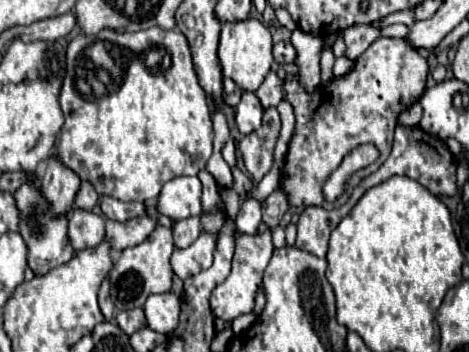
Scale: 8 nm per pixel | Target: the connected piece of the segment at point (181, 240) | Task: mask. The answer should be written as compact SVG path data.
M194 216L194 218L184 218L184 220L178 220L174 222L174 246L176 248L186 248L190 246L202 232L200 228L200 218Z

